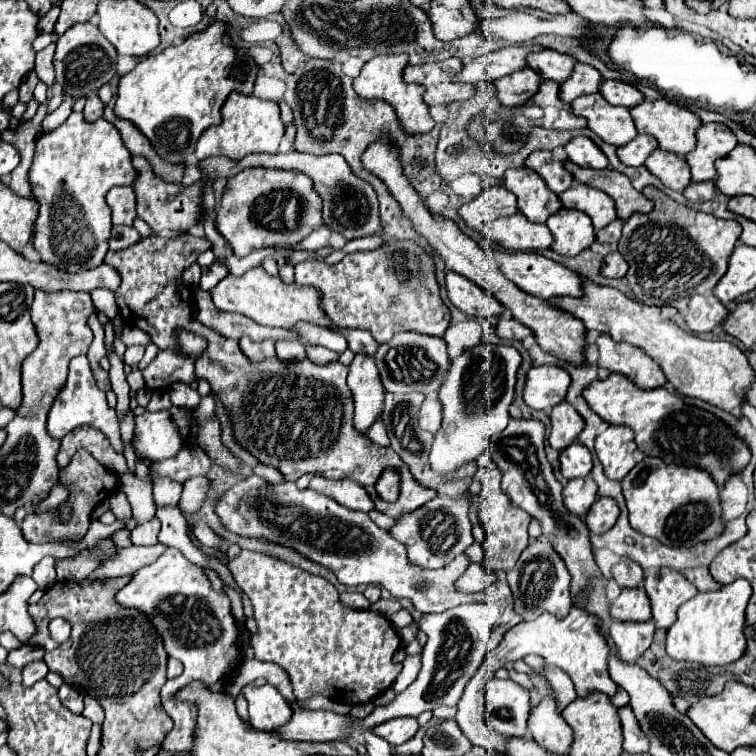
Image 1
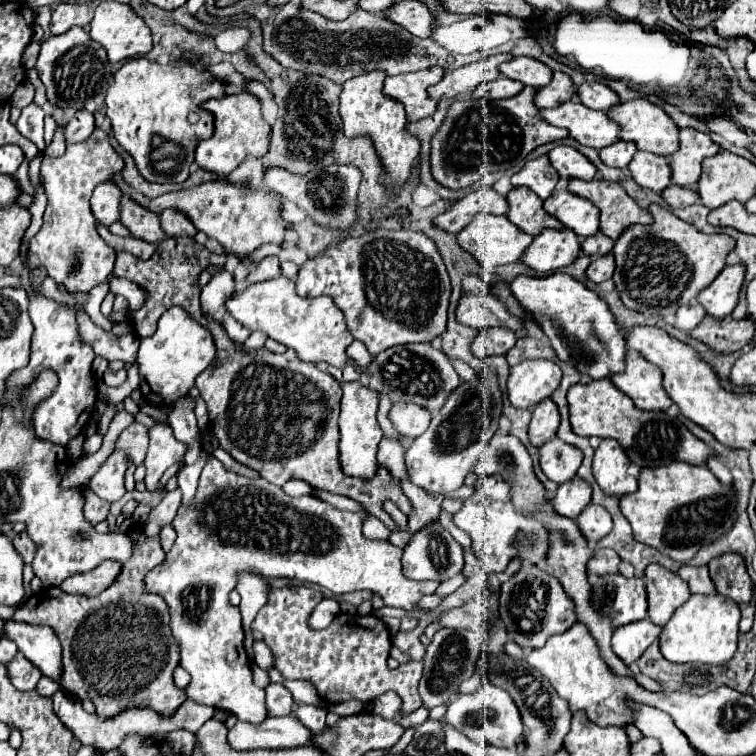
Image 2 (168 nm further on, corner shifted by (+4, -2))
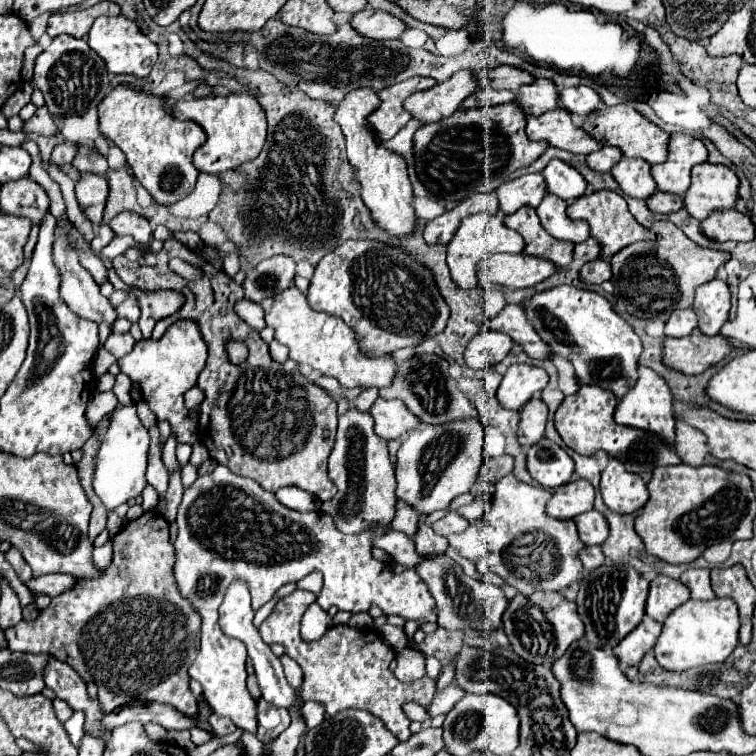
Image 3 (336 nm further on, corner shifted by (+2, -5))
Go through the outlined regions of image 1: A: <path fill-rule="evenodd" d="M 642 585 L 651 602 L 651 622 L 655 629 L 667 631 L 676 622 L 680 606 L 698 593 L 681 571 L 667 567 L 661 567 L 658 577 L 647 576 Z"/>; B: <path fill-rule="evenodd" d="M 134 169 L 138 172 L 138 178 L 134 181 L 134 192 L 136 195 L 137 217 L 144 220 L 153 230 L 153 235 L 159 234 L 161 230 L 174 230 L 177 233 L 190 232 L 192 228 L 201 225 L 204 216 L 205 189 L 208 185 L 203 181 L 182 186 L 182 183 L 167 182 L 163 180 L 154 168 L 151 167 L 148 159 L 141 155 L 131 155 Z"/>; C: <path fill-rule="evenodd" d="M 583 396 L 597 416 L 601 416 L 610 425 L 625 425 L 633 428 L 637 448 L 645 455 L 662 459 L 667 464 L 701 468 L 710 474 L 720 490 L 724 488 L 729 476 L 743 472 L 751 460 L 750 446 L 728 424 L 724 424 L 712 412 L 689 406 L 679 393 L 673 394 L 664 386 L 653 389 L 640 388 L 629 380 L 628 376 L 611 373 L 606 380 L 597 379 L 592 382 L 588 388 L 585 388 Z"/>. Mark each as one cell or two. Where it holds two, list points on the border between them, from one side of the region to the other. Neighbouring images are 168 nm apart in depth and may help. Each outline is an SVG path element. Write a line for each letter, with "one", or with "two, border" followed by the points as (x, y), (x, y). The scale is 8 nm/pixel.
A: one
B: one
C: one

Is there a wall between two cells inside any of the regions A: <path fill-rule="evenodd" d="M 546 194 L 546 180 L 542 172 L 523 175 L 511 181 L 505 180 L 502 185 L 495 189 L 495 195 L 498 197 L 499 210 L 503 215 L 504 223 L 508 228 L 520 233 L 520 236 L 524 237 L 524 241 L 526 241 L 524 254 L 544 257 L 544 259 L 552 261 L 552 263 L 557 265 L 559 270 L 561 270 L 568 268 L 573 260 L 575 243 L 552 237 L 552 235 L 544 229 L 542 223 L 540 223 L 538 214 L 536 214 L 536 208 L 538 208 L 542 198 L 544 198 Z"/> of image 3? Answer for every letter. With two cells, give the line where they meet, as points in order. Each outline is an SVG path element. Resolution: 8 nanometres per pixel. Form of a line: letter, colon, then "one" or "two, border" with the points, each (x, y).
A: two, border (535, 208), (523, 204), (513, 212), (503, 216)

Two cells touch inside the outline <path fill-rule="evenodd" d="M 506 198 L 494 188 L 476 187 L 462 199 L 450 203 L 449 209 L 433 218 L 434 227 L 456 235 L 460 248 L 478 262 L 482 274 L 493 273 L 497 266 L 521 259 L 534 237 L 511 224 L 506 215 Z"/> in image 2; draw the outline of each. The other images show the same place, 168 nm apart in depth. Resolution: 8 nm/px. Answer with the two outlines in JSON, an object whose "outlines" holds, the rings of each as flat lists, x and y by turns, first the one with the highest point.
{"outlines":[[[476,187,462,199,450,203,449,209,433,218,434,227,457,235,468,226,475,214,486,213,494,216,507,214,506,198,494,188]],[[486,213,475,214,470,224,458,232,456,239,460,248,477,260,482,274,493,273,497,266,521,259,524,250,534,241,530,234,511,224,506,215,494,216]]]}

